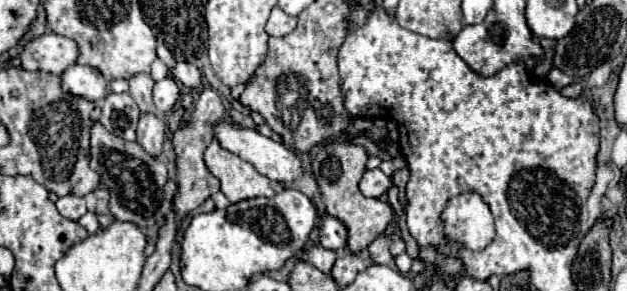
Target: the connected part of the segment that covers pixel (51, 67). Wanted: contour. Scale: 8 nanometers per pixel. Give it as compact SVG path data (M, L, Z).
M46 32L28 40L20 52L22 70L42 70L60 76L78 58L78 46L66 36Z

